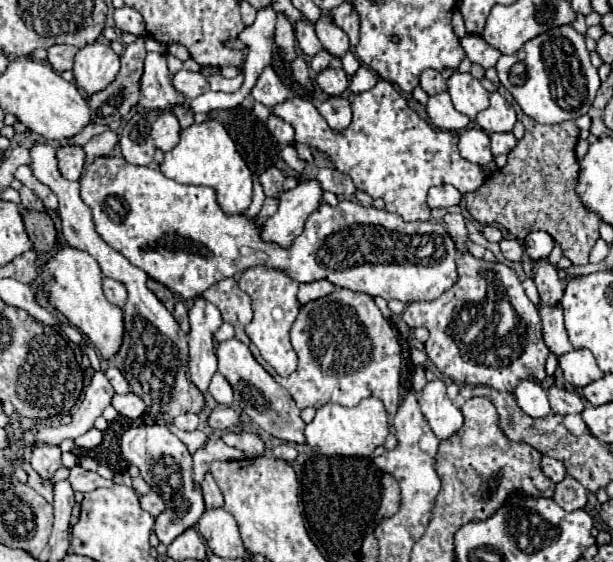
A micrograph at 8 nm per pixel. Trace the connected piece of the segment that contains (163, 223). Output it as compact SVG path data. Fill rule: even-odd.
M98 157L84 167L80 179L82 201L92 209L94 225L100 237L118 249L132 265L144 269L152 279L166 285L172 293L182 299L194 299L196 295L210 289L216 281L234 277L248 267L266 265L282 269L298 283L312 283L326 279L336 287L368 293L372 297L384 297L386 301L398 299L402 303L412 301L434 301L448 291L456 281L454 243L442 223L414 221L406 223L400 215L384 209L362 207L354 201L340 201L336 207L320 205L306 221L302 235L290 249L280 249L274 243L260 241L260 227L246 215L224 215L216 203L212 187L182 185L174 179L164 177L158 169L138 167L126 163L122 157Z

